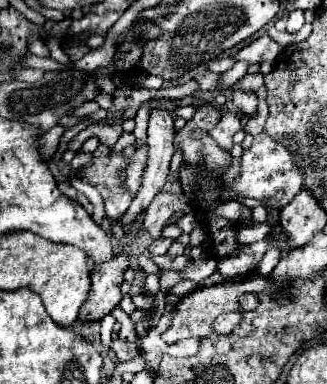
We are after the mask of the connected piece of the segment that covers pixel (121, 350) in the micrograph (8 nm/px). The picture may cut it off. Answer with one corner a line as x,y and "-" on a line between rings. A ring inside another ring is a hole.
120,340
114,342
112,350
114,350
114,354
116,354
116,358
118,358
120,362
128,362
128,360
132,360
132,358
138,354
138,348
136,348
134,344
128,344
128,346
126,346
126,344
120,342

